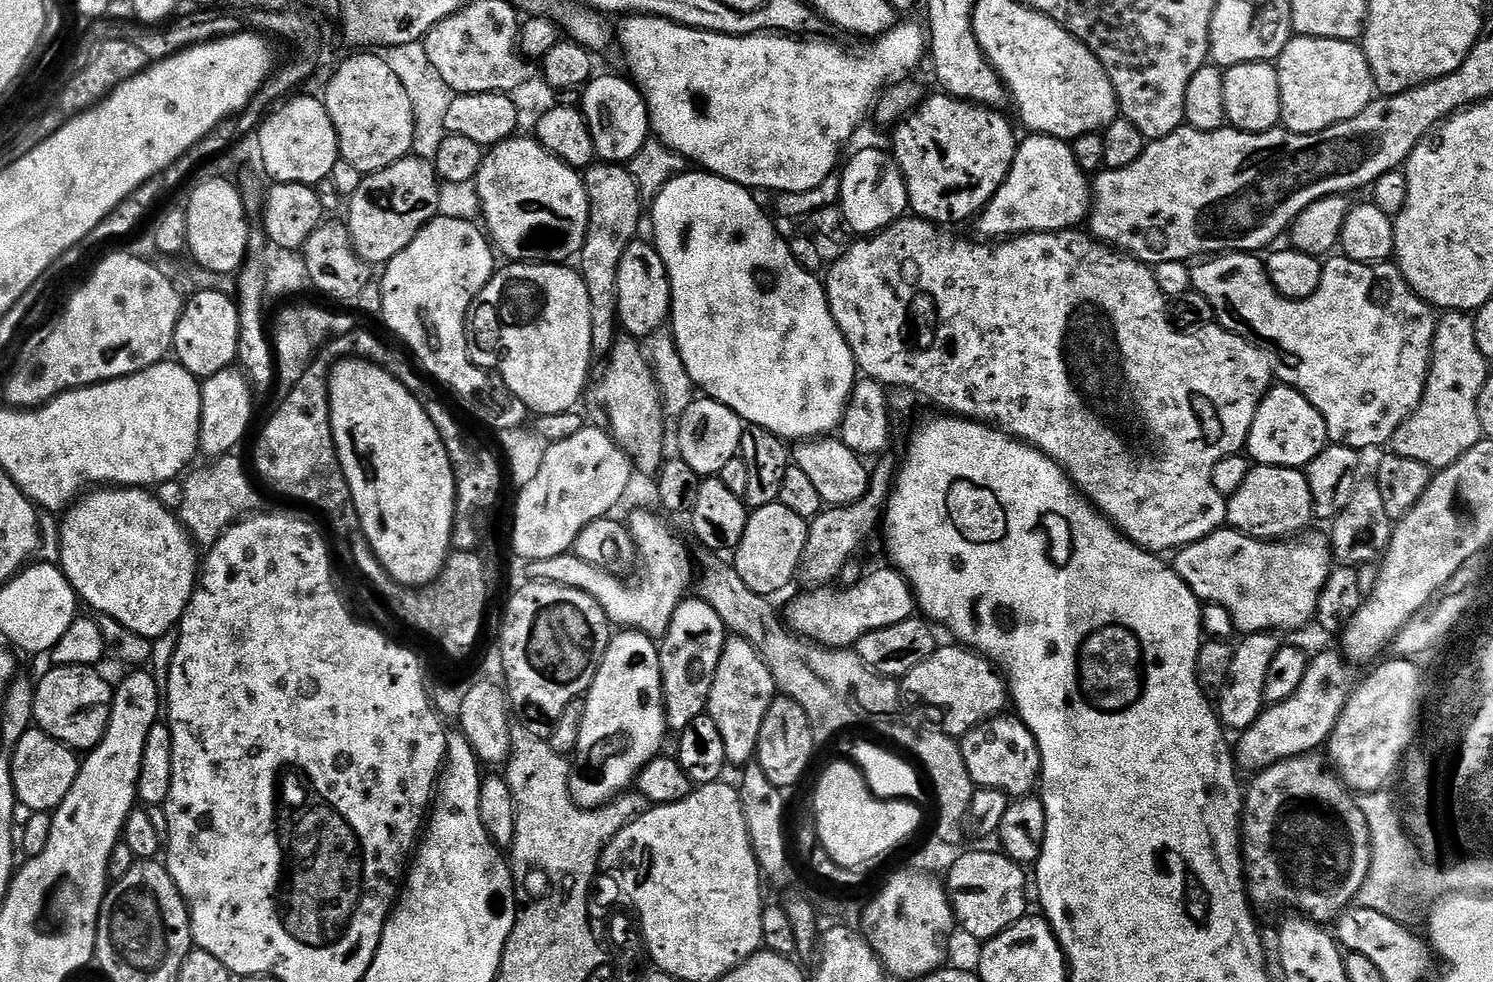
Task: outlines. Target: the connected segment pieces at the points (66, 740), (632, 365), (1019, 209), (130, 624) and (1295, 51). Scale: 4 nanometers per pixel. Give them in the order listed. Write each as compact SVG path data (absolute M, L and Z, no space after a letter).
M66 665L53 667L35 685L33 721L35 727L73 750L91 750L106 734L112 713L113 685L99 676L95 667Z
M622 336L617 339L615 346L612 347L612 352L606 358L605 364L606 366L604 368L602 378L596 386L594 384L591 387L590 396L592 392L593 400L600 406L601 410L604 411L606 414L606 418L608 420L608 424L606 423L606 426L607 426L607 429L609 430L609 433L612 439L615 441L617 445L619 445L620 448L628 452L628 454L632 458L635 469L642 475L648 475L650 477L655 477L659 473L660 466L661 464L663 464L663 461L664 461L664 454L662 454L664 448L662 444L664 442L664 424L666 424L666 418L662 411L661 395L659 393L659 388L657 386L656 378L654 377L654 374L653 374L651 363L644 358L640 350L639 343L633 337Z
M1028 134L1019 141L1008 177L979 213L981 237L1011 238L1028 232L1063 232L1083 225L1090 215L1092 190L1067 140Z
M104 486L99 490L89 491L87 494L81 495L63 513L60 523L61 532L61 556L59 561L60 568L63 569L65 578L67 578L76 595L86 605L89 604L96 612L101 612L104 618L109 621L116 621L126 629L133 631L134 634L144 636L146 639L153 642L167 637L168 632L177 627L180 619L184 616L184 611L188 609L188 603L192 601L192 596L195 594L198 587L198 569L201 567L202 560L198 555L196 557L196 550L198 551L198 544L193 539L192 534L181 523L179 515L173 509L162 506L160 499L155 496L148 488L121 488L119 486Z
M1293 35L1288 45L1282 50L1280 59L1275 61L1274 67L1278 74L1278 86L1280 87L1282 124L1294 134L1314 134L1338 122L1346 122L1362 114L1362 110L1366 110L1366 106L1372 104L1378 92L1368 59L1364 57L1363 47L1357 46L1350 40Z

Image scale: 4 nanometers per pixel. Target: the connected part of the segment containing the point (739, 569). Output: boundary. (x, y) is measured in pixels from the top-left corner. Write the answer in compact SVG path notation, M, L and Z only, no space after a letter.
M779 502L755 509L746 522L746 534L742 534L742 542L734 549L734 556L736 556L734 567L738 578L742 578L742 582L746 582L746 586L754 594L775 597L775 592L782 591L792 579L797 579L803 562L803 552L806 550L808 528L809 521L794 514L794 510L790 510Z

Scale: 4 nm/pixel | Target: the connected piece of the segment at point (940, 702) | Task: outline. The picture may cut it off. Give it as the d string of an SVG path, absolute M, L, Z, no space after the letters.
M937 647L931 656L899 681L901 693L913 696L917 705L929 704L944 712L944 728L949 737L963 738L972 728L1001 715L1010 704L1010 689L995 664L971 648Z

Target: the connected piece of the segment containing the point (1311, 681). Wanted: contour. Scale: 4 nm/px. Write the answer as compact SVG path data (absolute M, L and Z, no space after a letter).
M1322 652L1316 658L1314 656L1294 695L1283 704L1263 709L1256 721L1239 735L1240 740L1232 752L1237 767L1254 774L1284 759L1313 753L1314 748L1325 745L1345 702L1354 691L1356 681L1351 670L1338 652Z

